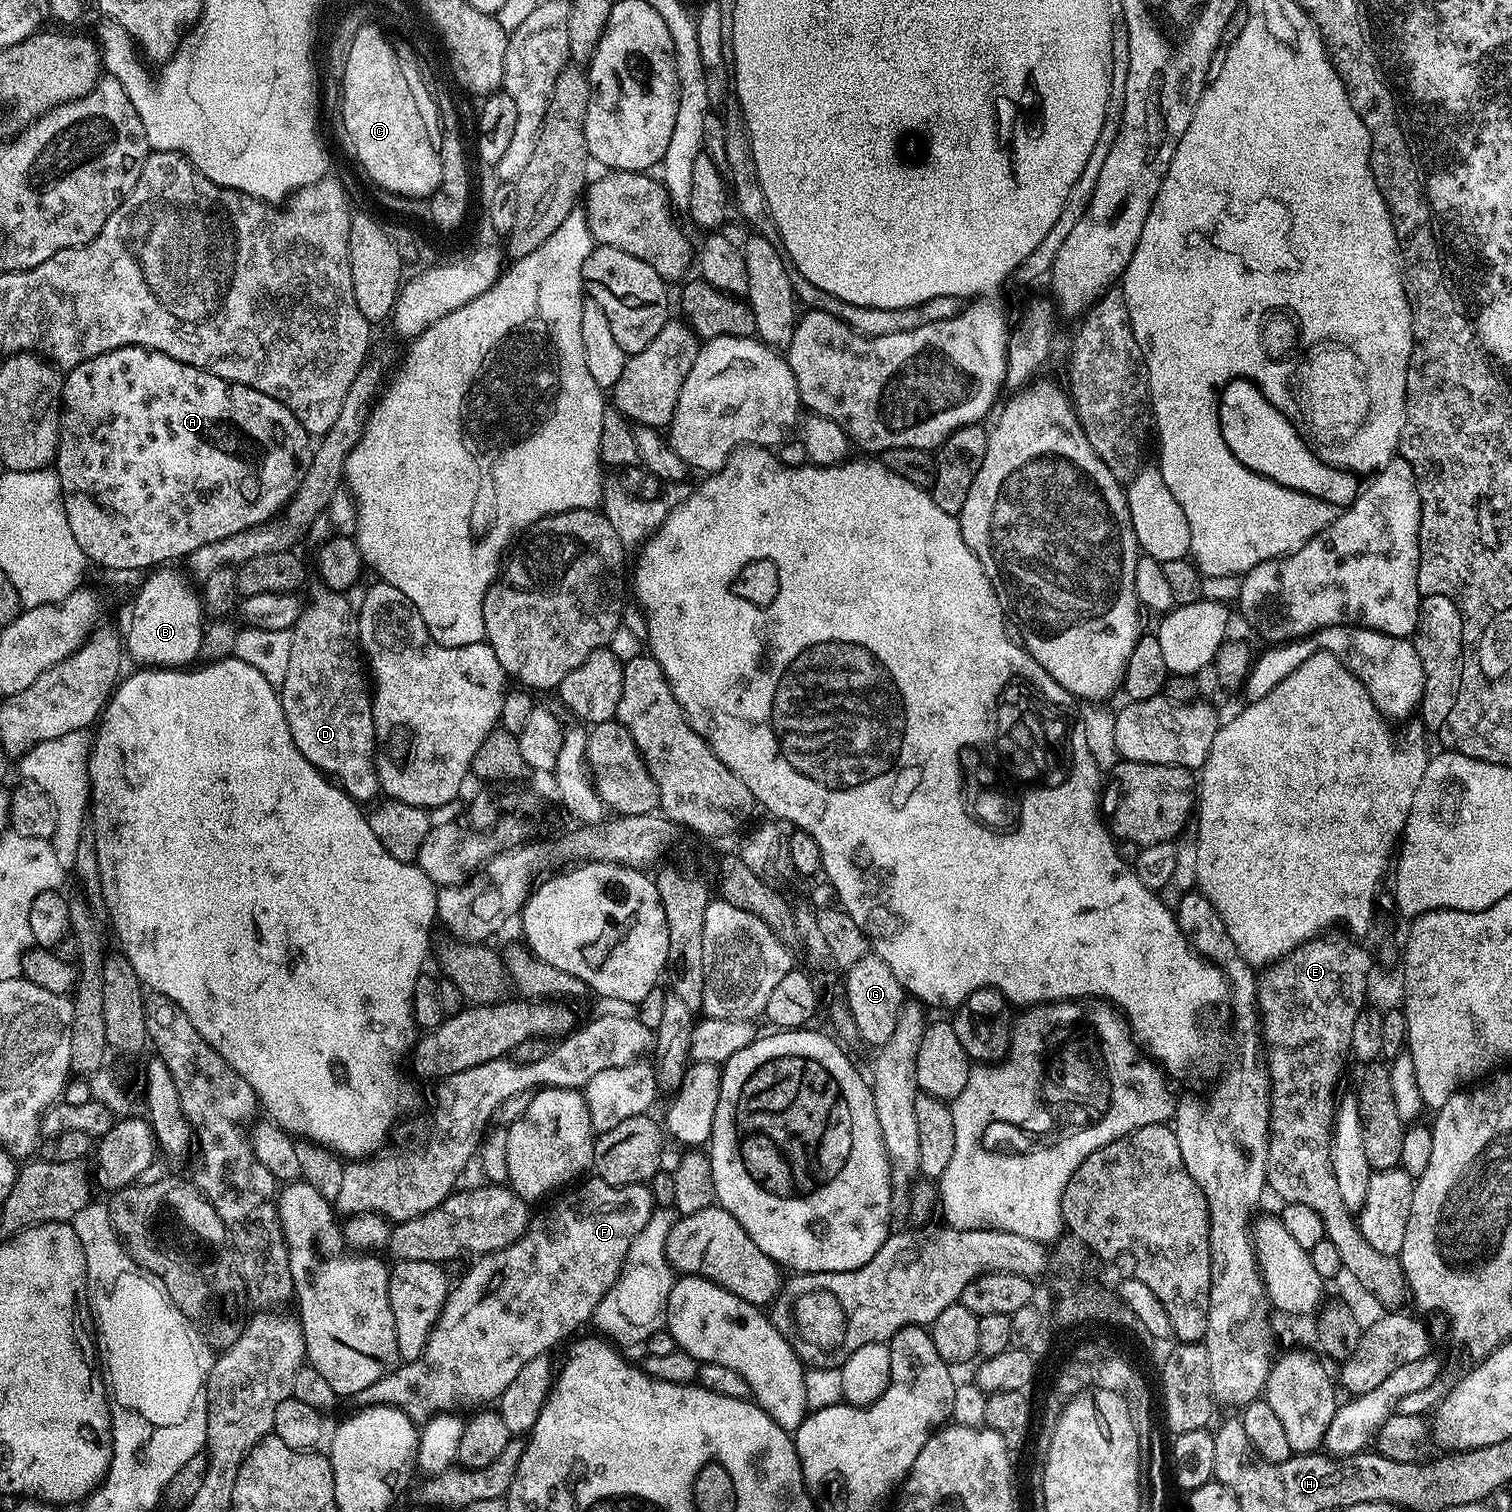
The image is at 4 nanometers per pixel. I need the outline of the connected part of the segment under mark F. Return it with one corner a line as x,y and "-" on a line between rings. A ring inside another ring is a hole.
599,1178
591,1179
585,1179
583,1183
576,1186
581,1186
581,1188
573,1187
568,1190
573,1190
573,1192
565,1191
563,1193
565,1196
541,1220
536,1218
531,1221
528,1231
516,1243
497,1252
481,1255
479,1258
473,1259
471,1261
473,1264
469,1266
468,1273
457,1284
455,1281
454,1287
449,1291
448,1300
444,1303
444,1313
440,1315
436,1323
436,1329
432,1331
428,1339
424,1355
418,1360
401,1363
393,1372
388,1372
382,1378
378,1378
378,1382
374,1382
374,1386
366,1386
366,1390
362,1390
354,1397
355,1403
360,1406
371,1406
373,1404
399,1406
408,1413
408,1417
412,1421
423,1422
429,1416
435,1415
441,1410
451,1409
455,1400
495,1401
504,1393
506,1386
510,1386
510,1382
514,1382
514,1377
521,1372
522,1366
526,1366
526,1362
531,1362
531,1360
539,1356
548,1356
551,1353
551,1348
563,1338
564,1332
572,1332
575,1328
582,1327
584,1323
587,1325
591,1321
593,1314
596,1313
598,1302
602,1302
602,1298
610,1290
610,1286
614,1286
614,1282
620,1273
620,1268
624,1265
626,1254
630,1250
630,1242
634,1242
634,1238
638,1238
638,1234
642,1234
642,1230
646,1230
646,1224
650,1222
654,1211
652,1189
648,1184
610,1186
606,1182
599,1180

